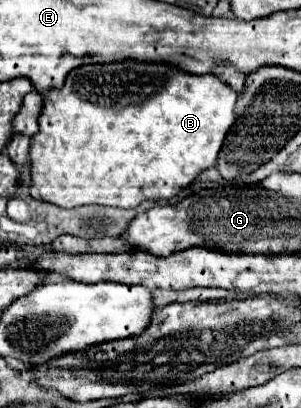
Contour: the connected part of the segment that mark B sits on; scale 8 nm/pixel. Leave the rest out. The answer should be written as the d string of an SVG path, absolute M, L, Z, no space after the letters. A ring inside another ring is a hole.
M119 60L109 64L87 64L73 68L65 78L63 88L51 88L47 92L43 112L39 116L39 132L31 138L31 196L57 204L61 208L75 208L83 204L101 204L101 206L119 206L119 208L137 208L143 200L171 200L179 194L179 190L187 188L197 180L197 176L217 164L219 150L223 140L233 126L237 116L235 104L239 100L239 92L229 88L221 78L211 74L185 74L177 66L169 62L137 62L137 60Z

